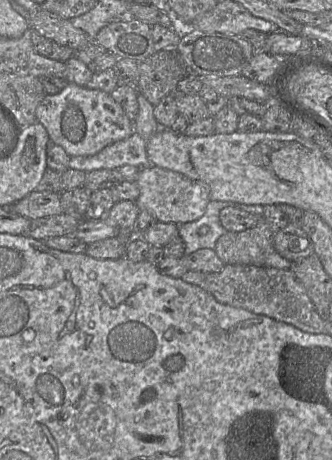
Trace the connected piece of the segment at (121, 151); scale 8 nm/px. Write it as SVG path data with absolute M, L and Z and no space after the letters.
M136 132L124 140L106 146L95 155L70 157L68 168L88 173L97 169L117 169L124 165L138 168L150 165L146 141Z

